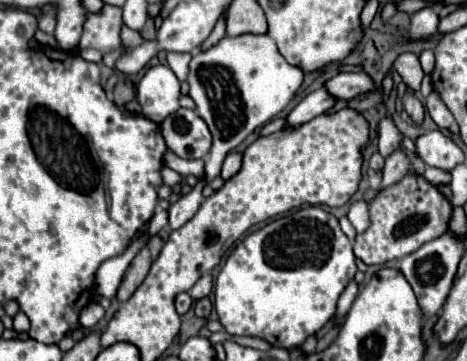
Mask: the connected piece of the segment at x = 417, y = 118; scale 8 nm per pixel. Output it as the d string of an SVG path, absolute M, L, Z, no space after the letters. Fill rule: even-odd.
M408 87L406 89L406 93L404 93L404 97L402 97L402 103L404 103L404 111L412 117L412 121L414 123L422 123L422 119L424 119L424 107L422 107L422 103L416 99L416 95L414 95L414 91Z

